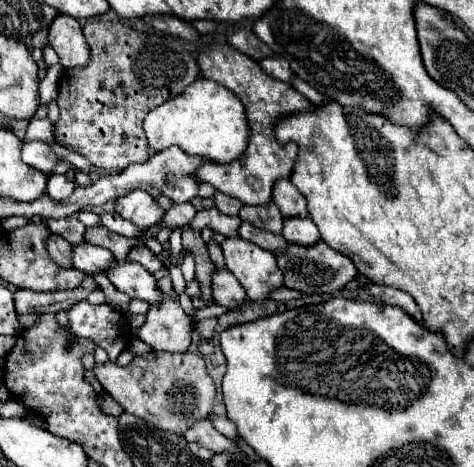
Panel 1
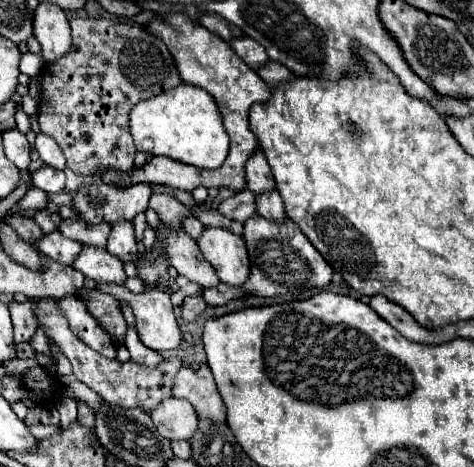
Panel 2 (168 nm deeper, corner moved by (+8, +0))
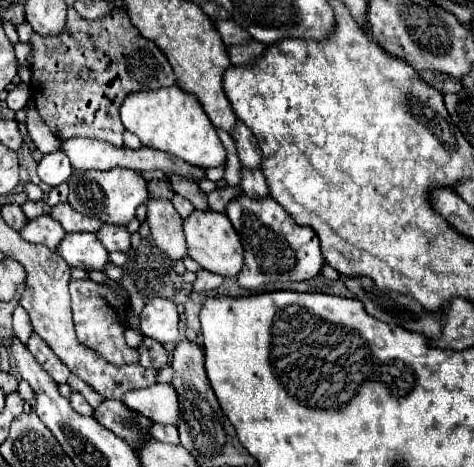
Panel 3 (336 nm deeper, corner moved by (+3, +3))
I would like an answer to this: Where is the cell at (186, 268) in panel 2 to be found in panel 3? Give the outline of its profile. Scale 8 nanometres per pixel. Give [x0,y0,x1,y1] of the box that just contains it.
[147,198,187,260]

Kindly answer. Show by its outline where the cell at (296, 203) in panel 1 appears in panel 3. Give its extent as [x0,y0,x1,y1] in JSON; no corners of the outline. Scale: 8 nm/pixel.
[231,120,261,168]

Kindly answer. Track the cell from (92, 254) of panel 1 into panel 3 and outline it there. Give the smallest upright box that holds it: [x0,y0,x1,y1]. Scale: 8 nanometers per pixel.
[19,214,65,250]

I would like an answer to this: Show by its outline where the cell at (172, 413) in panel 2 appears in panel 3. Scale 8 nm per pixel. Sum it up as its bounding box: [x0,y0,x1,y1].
[121,384,179,424]

